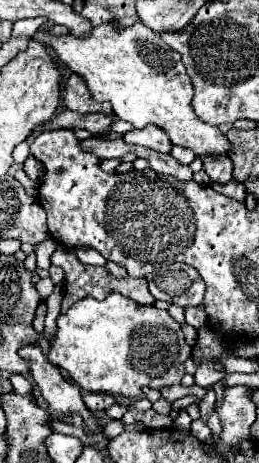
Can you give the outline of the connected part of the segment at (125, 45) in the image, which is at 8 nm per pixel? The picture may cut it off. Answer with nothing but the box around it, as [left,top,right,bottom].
[30,20,228,156]

